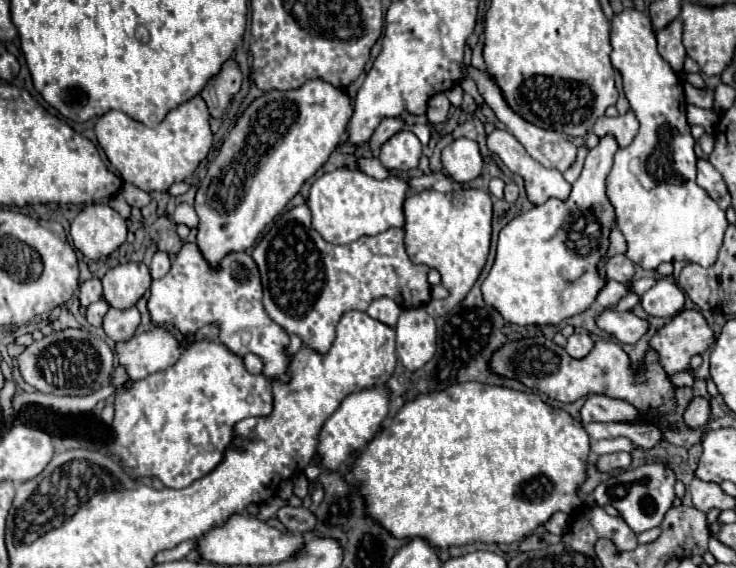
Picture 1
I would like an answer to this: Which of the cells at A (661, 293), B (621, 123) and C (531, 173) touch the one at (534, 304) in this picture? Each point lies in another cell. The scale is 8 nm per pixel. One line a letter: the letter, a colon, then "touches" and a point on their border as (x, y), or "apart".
A: apart
B: touches (614, 138)
C: touches (556, 197)

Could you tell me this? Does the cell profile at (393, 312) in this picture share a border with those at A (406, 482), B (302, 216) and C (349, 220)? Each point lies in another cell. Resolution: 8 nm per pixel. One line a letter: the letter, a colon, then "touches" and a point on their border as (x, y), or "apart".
A: apart
B: touches (386, 297)
C: apart

